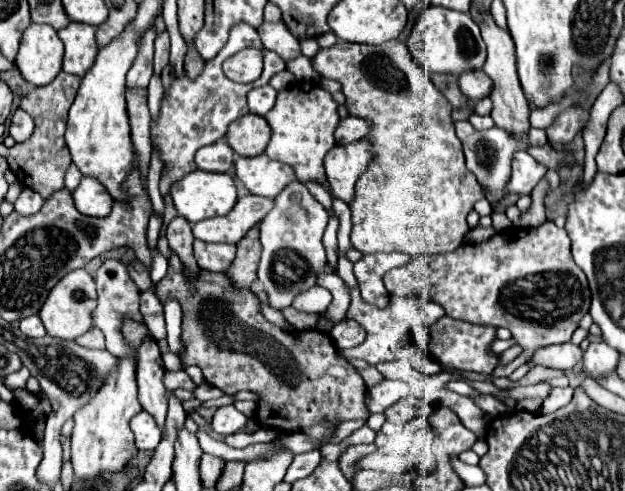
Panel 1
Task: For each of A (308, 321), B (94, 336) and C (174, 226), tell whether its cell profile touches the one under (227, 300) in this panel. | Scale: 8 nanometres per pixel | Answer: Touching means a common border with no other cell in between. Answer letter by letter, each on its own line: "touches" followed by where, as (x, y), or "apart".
A: touches (306, 329)
B: apart
C: touches (184, 264)

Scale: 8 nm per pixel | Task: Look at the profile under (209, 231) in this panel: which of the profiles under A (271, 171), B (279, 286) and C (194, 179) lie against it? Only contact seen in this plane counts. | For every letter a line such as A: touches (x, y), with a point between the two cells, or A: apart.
A: touches (259, 195)
B: touches (268, 212)
C: touches (218, 215)

